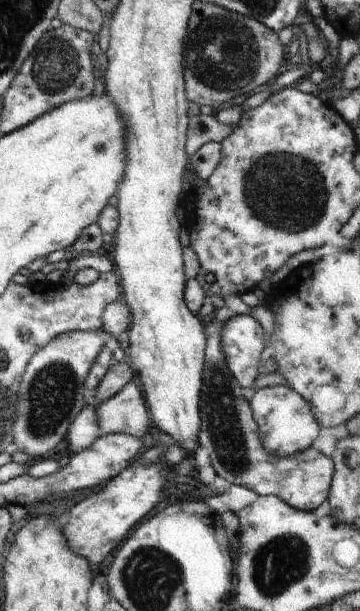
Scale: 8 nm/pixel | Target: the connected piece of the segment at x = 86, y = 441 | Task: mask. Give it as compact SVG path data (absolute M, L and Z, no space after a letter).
M85 406L84 410L73 420L67 430L65 440L69 442L67 450L87 449L101 436L95 406Z

